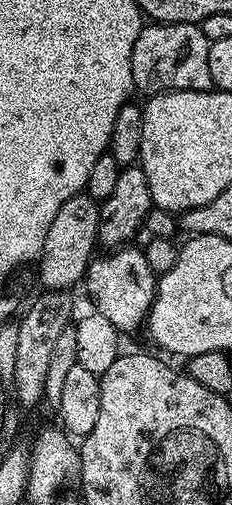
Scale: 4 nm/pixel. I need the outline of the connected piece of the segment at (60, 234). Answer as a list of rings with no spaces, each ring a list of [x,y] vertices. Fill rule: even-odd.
[[[82,193],[63,201],[59,213],[55,213],[55,221],[51,221],[51,229],[47,229],[47,237],[43,237],[43,249],[36,264],[40,286],[44,290],[68,292],[69,287],[84,280],[97,247],[99,219],[100,206],[88,194]]]

